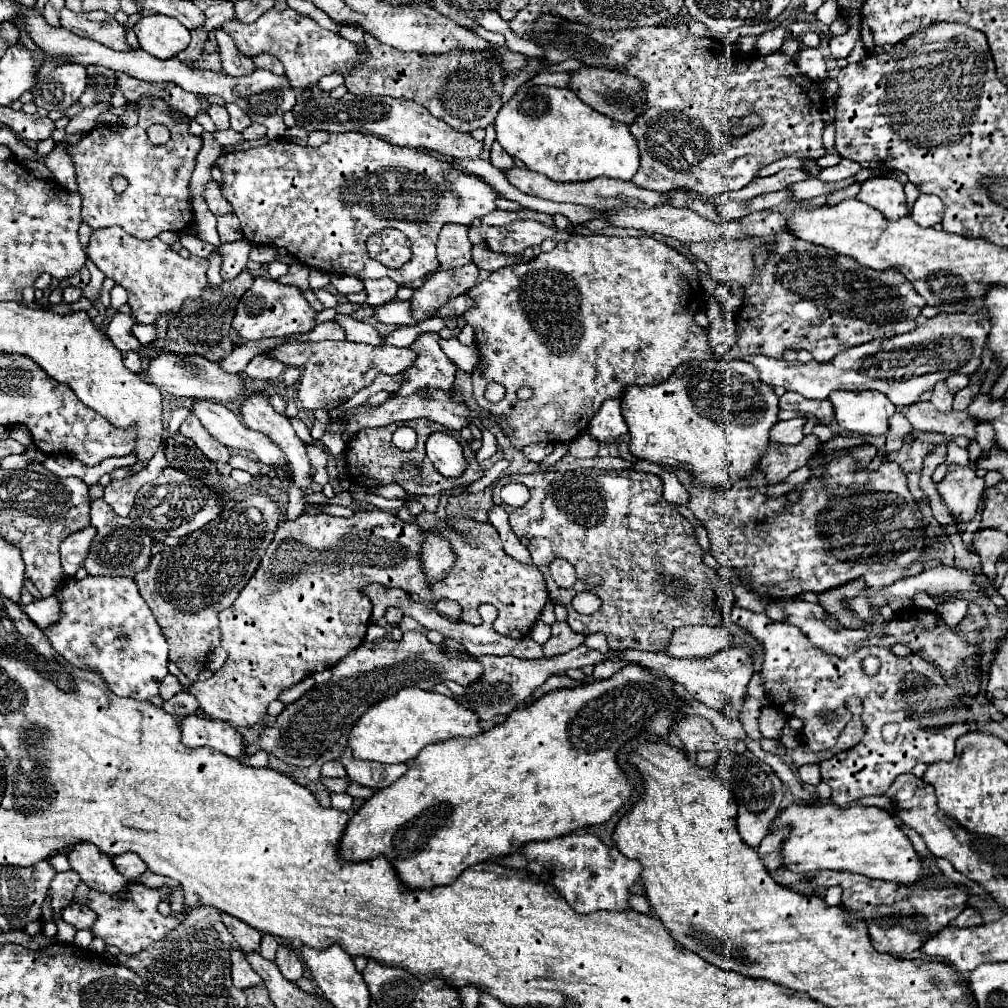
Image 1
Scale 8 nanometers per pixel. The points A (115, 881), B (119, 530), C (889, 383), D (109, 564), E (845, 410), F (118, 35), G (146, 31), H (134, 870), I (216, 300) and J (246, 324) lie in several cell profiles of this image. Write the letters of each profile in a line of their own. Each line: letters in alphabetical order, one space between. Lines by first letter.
A
B D
C
E
F
G
H
I
J

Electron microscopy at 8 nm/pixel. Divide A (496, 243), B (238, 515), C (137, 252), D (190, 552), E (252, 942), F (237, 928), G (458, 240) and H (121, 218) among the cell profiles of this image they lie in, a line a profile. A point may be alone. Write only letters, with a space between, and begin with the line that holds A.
A
B D
C
E F
G
H

